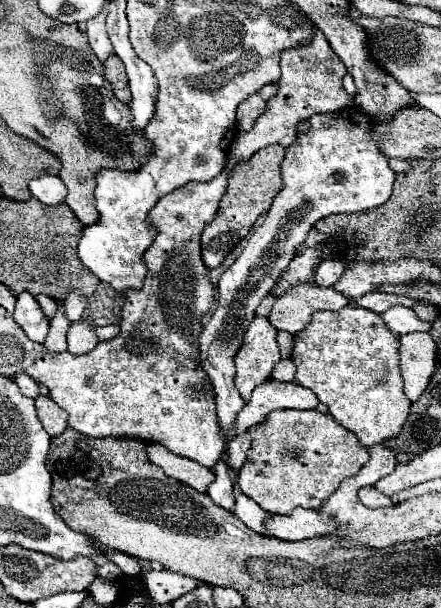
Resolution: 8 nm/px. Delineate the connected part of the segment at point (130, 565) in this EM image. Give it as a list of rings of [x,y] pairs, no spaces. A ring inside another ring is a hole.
[[[106,550],[106,558],[112,560],[114,564],[118,564],[126,576],[140,576],[140,572],[142,572],[142,568],[140,568],[136,558],[126,556],[126,554],[118,552],[118,550]]]

